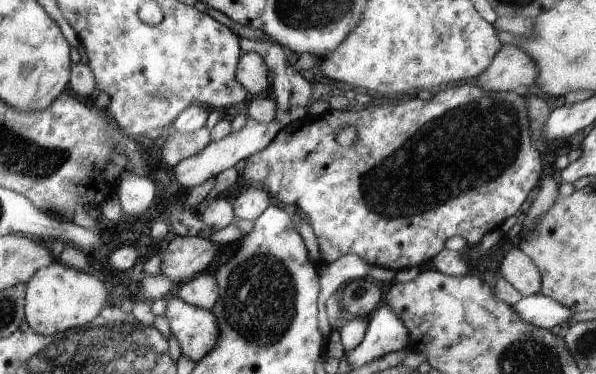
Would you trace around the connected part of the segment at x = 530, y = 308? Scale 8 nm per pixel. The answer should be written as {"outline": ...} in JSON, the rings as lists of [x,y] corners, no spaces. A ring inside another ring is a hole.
{"outline":[[[542,294],[523,297],[512,305],[520,320],[538,328],[552,329],[556,325],[566,327],[573,312]]]}

